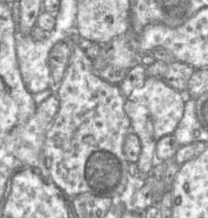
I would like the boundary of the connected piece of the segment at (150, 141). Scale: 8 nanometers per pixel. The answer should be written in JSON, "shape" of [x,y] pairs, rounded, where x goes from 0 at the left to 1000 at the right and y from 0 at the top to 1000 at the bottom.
{"shape":[[[707,353],[683,394],[639,408],[635,427],[606,450],[596,509],[630,555],[630,601],[673,638],[678,702],[659,739],[668,807],[712,807],[731,766],[750,748],[755,651],[798,619],[837,610],[856,564],[875,546],[889,500],[894,440],[808,394],[784,362]]]}

